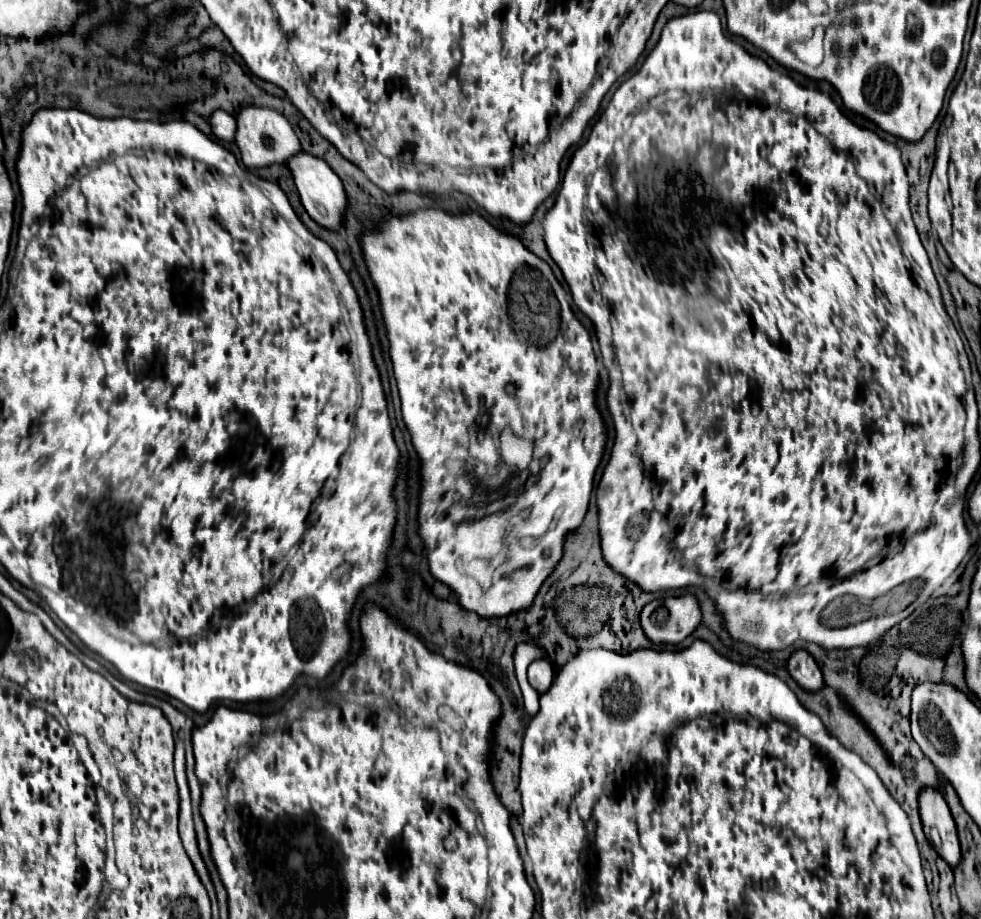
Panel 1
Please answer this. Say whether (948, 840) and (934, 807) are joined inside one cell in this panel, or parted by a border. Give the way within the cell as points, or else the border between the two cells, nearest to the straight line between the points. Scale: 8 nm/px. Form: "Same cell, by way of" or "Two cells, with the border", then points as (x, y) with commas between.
Same cell, by way of (945, 838)

